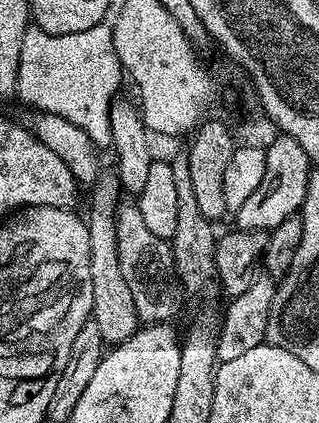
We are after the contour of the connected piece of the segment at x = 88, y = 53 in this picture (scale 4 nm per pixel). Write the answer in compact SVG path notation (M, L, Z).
M106 22L88 28L85 32L64 34L46 33L35 24L29 25L22 36L22 54L18 56L18 98L26 105L33 106L33 111L67 118L79 124L90 137L97 137L99 141L109 141L109 110L119 93L117 90L120 82L124 80L123 66L113 52L112 40L112 27Z

